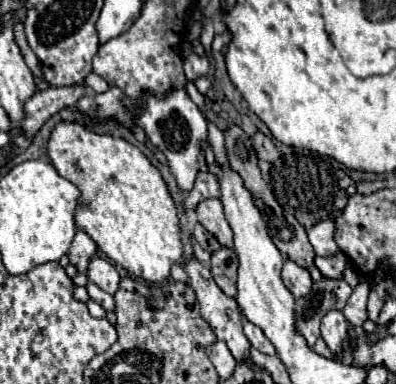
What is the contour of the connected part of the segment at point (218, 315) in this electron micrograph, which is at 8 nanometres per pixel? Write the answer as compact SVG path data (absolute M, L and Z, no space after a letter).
M189 260L189 262L183 264L183 268L185 268L185 272L189 274L189 278L191 278L191 288L195 290L197 300L199 300L199 304L201 304L201 316L203 316L205 322L211 326L211 330L215 332L217 340L223 340L223 342L229 346L229 350L231 350L231 354L235 356L235 360L251 362L251 356L249 356L251 344L249 344L249 340L247 340L247 336L245 336L245 332L243 332L243 322L245 322L245 318L243 318L241 308L237 306L235 298L229 298L229 296L225 296L225 294L221 292L221 288L215 284L215 280L213 280L213 276L211 276L211 272L209 272L209 268L207 268L205 264L201 264L201 262L197 262L197 260Z

